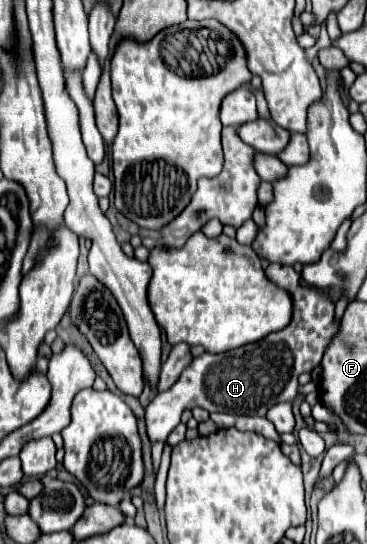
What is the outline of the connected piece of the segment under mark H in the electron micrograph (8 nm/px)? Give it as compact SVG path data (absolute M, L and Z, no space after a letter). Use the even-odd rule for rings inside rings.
M270 264L266 274L280 288L286 288L294 300L292 322L266 338L246 344L242 348L194 358L176 384L166 392L158 392L156 398L146 408L146 432L150 442L166 442L174 426L180 424L180 414L186 408L202 406L208 412L228 412L236 418L240 416L266 416L266 412L280 402L294 402L298 398L298 376L302 372L312 372L324 354L330 338L338 332L334 322L334 304L320 294L316 288L302 288L298 284L298 272L292 266Z

